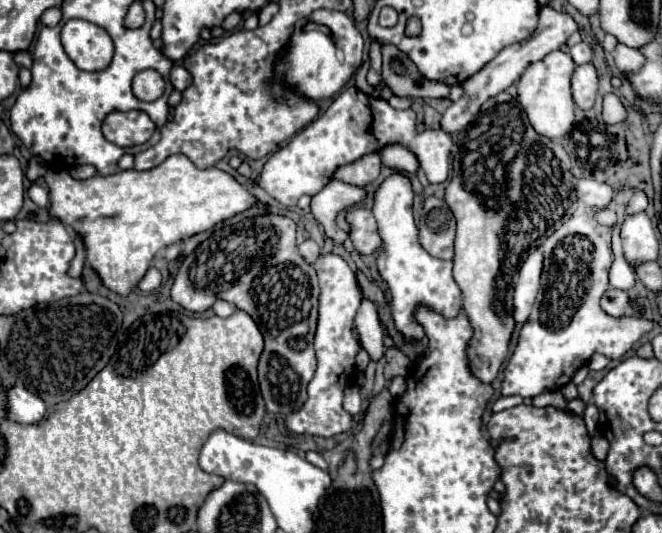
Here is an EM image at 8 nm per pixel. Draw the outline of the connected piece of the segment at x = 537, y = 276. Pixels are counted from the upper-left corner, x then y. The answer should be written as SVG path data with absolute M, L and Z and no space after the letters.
M535 250L527 256L519 270L519 280L515 284L515 304L513 304L513 318L515 322L525 322L529 318L531 306L535 302L539 284L541 284L541 270L543 270L543 252Z

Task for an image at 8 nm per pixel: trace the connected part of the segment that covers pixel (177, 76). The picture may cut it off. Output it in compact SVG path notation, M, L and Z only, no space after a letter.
M173 66L171 74L169 74L169 80L177 90L185 90L191 84L191 76L183 66Z

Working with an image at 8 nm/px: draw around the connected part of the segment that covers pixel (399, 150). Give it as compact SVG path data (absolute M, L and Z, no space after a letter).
M399 144L383 148L381 150L381 160L387 168L391 168L395 172L401 172L401 174L407 174L407 170L417 170L419 168L419 162L413 156L413 152L409 152L405 146L399 146Z

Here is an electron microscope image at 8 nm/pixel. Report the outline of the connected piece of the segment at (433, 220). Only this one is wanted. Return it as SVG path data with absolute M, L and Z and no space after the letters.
M435 196L425 198L419 218L419 242L435 258L451 260L455 240L455 216Z

